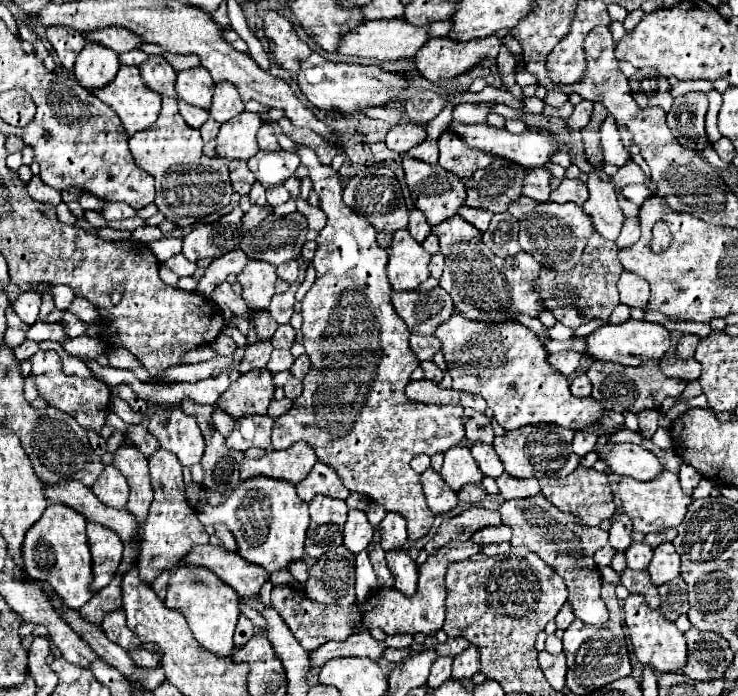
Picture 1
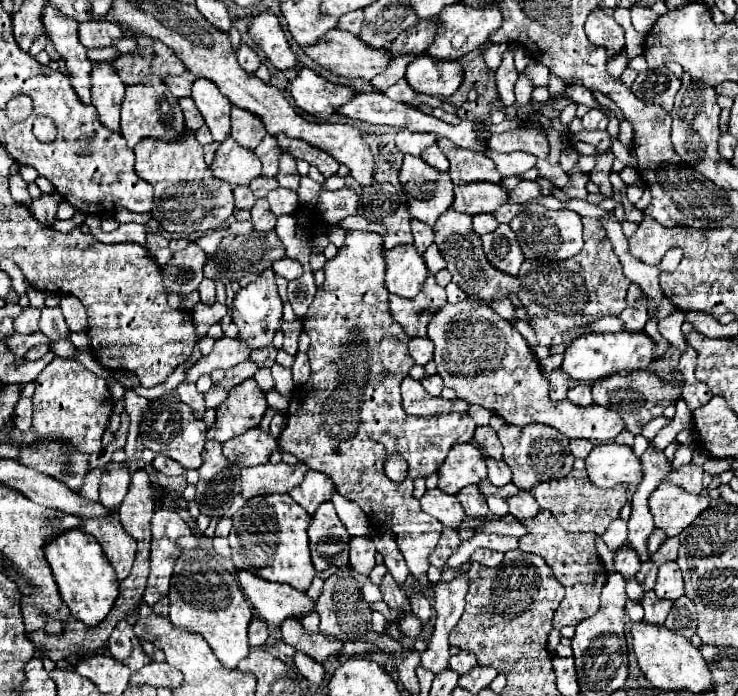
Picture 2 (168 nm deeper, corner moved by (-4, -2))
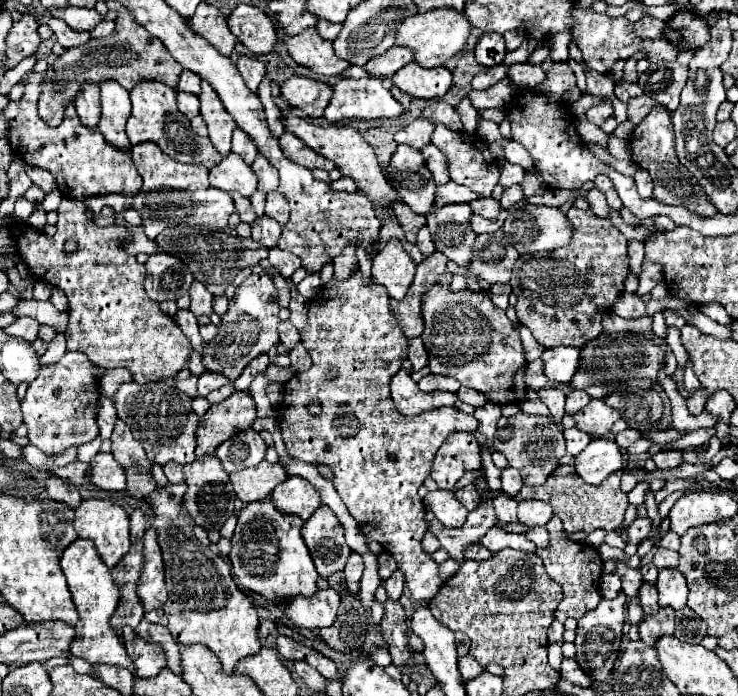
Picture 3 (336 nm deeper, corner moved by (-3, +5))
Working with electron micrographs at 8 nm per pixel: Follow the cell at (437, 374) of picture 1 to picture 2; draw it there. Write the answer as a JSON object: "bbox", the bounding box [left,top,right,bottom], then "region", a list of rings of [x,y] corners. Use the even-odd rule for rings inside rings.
{"bbox":[421,374,443,396],"region":[[[433,374],[433,376],[427,376],[421,380],[423,388],[431,394],[431,396],[441,396],[441,390],[443,390],[443,380],[439,374]]]}

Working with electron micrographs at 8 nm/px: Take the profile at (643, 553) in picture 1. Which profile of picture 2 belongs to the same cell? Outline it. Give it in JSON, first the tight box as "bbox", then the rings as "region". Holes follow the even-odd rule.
{"bbox":[635,560,657,592],"region":[[[651,560],[643,562],[643,564],[641,564],[641,570],[637,572],[635,578],[637,578],[637,582],[643,586],[645,592],[653,590],[653,588],[655,588],[655,578],[657,578],[657,564],[651,562]]]}

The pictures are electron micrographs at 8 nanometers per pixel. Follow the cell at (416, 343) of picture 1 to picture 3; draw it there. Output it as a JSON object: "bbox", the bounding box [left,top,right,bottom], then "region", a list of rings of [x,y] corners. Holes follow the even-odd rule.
{"bbox":[408,337,428,371],"region":[[[414,337],[414,339],[410,339],[408,359],[412,361],[412,367],[414,367],[414,371],[418,371],[418,369],[422,369],[422,367],[426,367],[426,365],[428,365],[428,353],[426,353],[426,349],[424,349],[424,343],[422,343],[422,339],[420,339],[420,337]]]}

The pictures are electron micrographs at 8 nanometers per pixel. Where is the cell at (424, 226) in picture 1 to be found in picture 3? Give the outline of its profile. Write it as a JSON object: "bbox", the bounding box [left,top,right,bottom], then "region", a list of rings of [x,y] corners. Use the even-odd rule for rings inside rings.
{"bbox":[416,225,436,257],"region":[[[424,225],[420,231],[418,231],[418,237],[416,237],[416,245],[418,245],[418,249],[422,251],[422,255],[424,257],[428,257],[430,253],[434,253],[436,249],[434,249],[434,243],[432,243],[432,239],[430,239],[430,231],[428,231],[428,225]]]}

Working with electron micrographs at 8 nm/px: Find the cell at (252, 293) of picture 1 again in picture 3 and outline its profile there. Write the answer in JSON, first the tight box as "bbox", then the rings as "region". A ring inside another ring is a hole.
{"bbox":[202,273,278,379],"region":[[[252,273],[248,279],[244,279],[230,305],[226,315],[222,317],[222,325],[218,327],[218,335],[214,341],[206,343],[206,349],[202,353],[204,365],[208,371],[222,371],[230,379],[236,379],[242,369],[260,353],[270,351],[274,343],[278,343],[278,297],[276,287],[270,275]]]}

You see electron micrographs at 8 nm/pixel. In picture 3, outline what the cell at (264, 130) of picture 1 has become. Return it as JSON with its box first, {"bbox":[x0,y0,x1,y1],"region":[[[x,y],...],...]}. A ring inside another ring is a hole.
{"bbox":[252,153,278,193],"region":[[[262,153],[256,155],[252,169],[258,175],[258,189],[268,193],[278,187],[278,169],[274,169],[270,163],[266,163],[266,157],[262,157]]]}

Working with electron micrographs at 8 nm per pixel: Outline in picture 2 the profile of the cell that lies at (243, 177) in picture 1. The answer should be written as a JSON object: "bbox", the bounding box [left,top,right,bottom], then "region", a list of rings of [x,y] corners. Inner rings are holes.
{"bbox":[233,186,255,210],"region":[[[247,186],[247,188],[235,188],[233,194],[235,194],[235,204],[237,204],[237,208],[241,208],[241,210],[251,210],[251,208],[255,206],[255,196],[251,196],[249,186]]]}

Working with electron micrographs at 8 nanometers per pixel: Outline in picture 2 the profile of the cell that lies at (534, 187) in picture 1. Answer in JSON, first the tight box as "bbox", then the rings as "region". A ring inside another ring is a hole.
{"bbox":[509,180,543,204],"region":[[[523,180],[523,182],[519,182],[519,184],[511,190],[511,194],[509,194],[509,204],[525,204],[525,202],[535,200],[535,198],[539,198],[539,196],[543,196],[539,184],[537,184],[537,182],[531,182],[531,180]]]}

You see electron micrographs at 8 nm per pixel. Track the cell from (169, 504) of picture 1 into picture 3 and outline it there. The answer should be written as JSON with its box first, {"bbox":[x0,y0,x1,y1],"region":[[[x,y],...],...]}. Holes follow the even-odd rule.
{"bbox":[138,527,168,611],"region":[[[152,527],[144,535],[144,567],[138,579],[138,597],[142,599],[144,611],[158,609],[168,599],[166,585],[164,585],[162,551],[158,545],[158,533]]]}

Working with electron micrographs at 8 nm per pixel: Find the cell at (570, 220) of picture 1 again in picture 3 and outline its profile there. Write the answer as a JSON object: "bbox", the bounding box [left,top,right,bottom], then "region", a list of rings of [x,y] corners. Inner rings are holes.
{"bbox":[502,205,572,255],"region":[[[524,205],[508,215],[502,227],[506,239],[514,245],[514,249],[520,255],[528,253],[538,253],[538,251],[554,251],[558,247],[564,247],[570,243],[572,229],[566,213],[562,213],[558,207],[548,207],[548,205]]]}

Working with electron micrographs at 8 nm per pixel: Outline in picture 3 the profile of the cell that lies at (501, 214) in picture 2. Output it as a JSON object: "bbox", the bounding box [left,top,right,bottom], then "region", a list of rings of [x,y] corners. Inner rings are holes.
{"bbox":[470,197,502,219],"region":[[[492,197],[476,199],[476,201],[470,203],[470,207],[472,207],[472,211],[474,211],[476,215],[482,215],[482,217],[486,217],[486,219],[494,219],[494,217],[502,211],[500,203],[498,203],[496,199],[492,199]]]}

